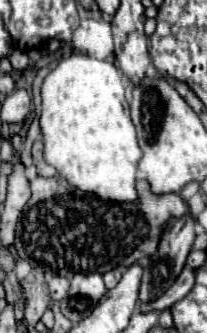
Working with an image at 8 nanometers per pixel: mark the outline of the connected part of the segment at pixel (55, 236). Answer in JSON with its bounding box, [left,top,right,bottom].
[16,178,190,278]

